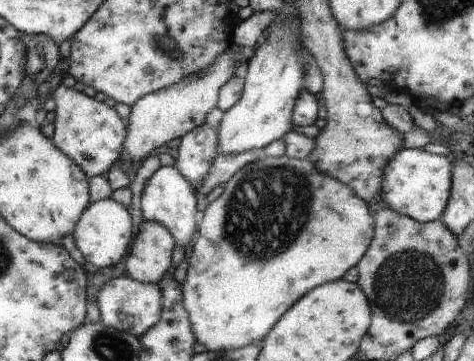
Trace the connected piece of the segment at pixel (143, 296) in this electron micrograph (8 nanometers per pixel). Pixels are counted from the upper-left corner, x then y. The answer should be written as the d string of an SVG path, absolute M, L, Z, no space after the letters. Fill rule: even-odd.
M126 273L121 277L113 277L110 281L106 281L96 299L102 323L118 331L134 334L138 338L145 335L148 329L158 325L158 317L162 311L160 301L158 284L136 281Z

